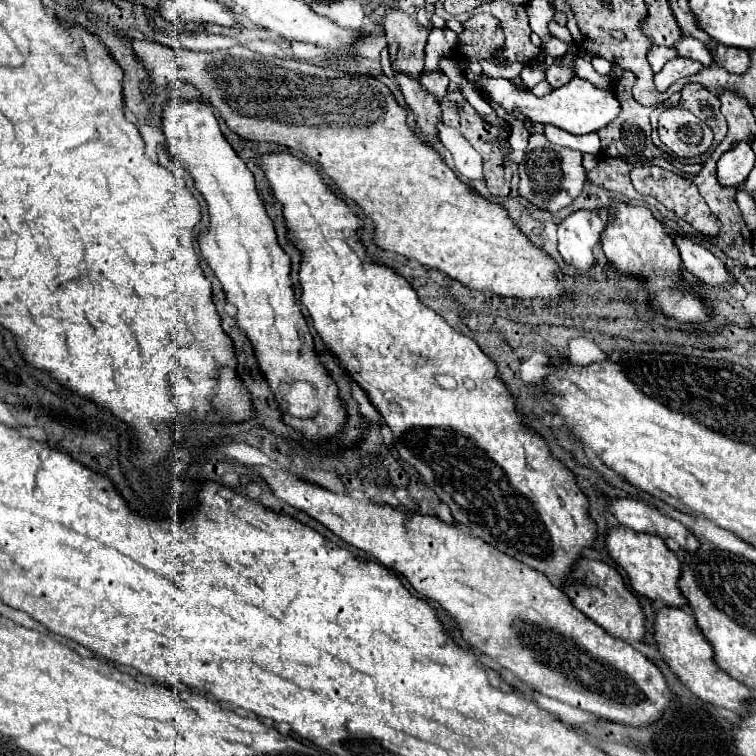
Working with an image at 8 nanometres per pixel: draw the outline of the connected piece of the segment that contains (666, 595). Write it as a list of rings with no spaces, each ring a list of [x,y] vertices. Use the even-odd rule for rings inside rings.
[[[615,526],[611,530],[607,530],[605,534],[605,548],[609,552],[609,556],[615,560],[617,566],[621,566],[629,578],[629,584],[635,592],[639,592],[641,596],[663,604],[663,606],[687,606],[685,596],[681,596],[681,590],[677,586],[679,580],[679,572],[681,572],[681,562],[677,560],[675,552],[671,552],[663,540],[659,540],[657,536],[651,534],[643,534],[643,532],[635,532],[631,528],[623,528],[623,526]]]

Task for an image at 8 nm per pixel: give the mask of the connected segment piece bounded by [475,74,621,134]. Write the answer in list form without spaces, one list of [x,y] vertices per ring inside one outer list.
[[[483,74],[477,78],[475,86],[483,88],[497,104],[501,104],[517,120],[535,122],[535,124],[553,124],[553,126],[559,126],[559,128],[563,128],[571,134],[597,132],[601,128],[605,128],[607,124],[611,124],[621,112],[621,104],[613,96],[611,90],[599,90],[591,82],[585,82],[577,76],[569,84],[565,84],[563,88],[557,88],[557,90],[553,90],[551,94],[547,94],[543,98],[527,94],[523,88],[515,88],[509,80],[487,78]]]

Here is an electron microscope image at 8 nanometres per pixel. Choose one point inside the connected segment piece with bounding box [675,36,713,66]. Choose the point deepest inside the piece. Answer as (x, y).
(689, 47)

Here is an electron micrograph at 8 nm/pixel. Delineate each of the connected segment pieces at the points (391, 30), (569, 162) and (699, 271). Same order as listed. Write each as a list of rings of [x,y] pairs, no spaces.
[[[387,6],[383,24],[385,38],[389,42],[391,64],[397,64],[397,68],[407,72],[409,76],[419,78],[425,64],[425,44],[429,28],[405,14],[401,8],[393,6]]]
[[[531,134],[529,144],[523,156],[523,162],[519,164],[519,194],[527,198],[531,204],[549,210],[549,212],[559,212],[561,208],[569,206],[583,188],[585,182],[585,168],[581,166],[581,152],[555,146],[551,144],[543,134]]]
[[[671,232],[671,236],[675,240],[675,246],[679,248],[685,270],[689,274],[693,274],[697,280],[701,280],[709,286],[727,286],[727,284],[735,282],[727,274],[723,262],[719,258],[715,258],[705,246],[701,246],[701,244],[693,242],[691,238],[681,236],[681,234]]]

